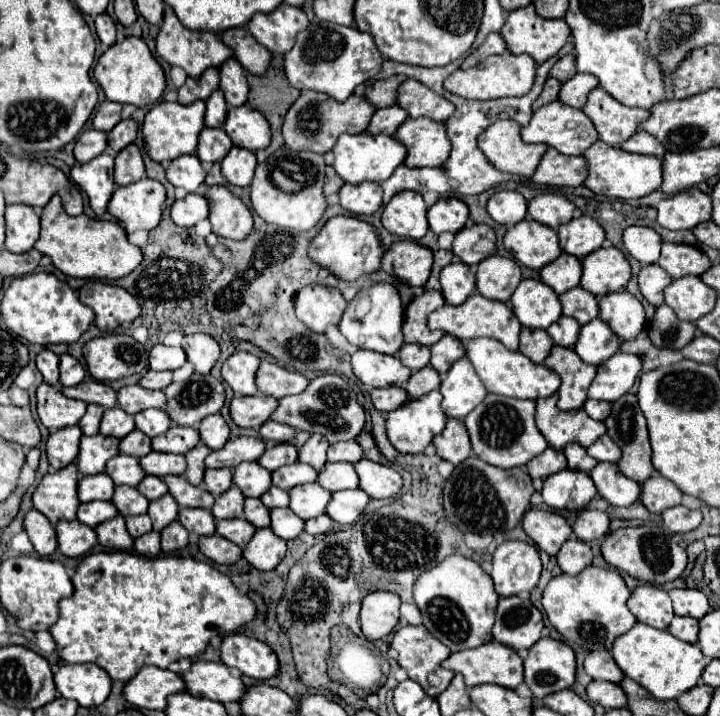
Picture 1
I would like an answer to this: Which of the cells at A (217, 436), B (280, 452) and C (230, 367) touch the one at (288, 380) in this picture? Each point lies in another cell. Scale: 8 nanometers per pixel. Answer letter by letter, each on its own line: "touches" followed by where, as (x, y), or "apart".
A: apart
B: apart
C: touches (255, 378)

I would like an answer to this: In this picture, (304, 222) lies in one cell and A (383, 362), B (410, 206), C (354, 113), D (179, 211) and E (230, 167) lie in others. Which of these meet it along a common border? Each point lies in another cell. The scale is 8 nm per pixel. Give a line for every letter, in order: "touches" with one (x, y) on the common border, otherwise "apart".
A: apart
B: apart
C: touches (303, 150)
D: apart
E: touches (253, 175)

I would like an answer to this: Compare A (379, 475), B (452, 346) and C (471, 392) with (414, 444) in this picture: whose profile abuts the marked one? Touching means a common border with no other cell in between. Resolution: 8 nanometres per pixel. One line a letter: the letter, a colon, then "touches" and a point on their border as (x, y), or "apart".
A: apart
B: apart
C: touches (441, 403)

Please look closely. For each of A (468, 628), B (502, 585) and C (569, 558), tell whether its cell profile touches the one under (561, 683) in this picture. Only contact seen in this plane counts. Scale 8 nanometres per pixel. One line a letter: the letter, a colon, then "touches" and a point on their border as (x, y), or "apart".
A: apart
B: apart
C: apart

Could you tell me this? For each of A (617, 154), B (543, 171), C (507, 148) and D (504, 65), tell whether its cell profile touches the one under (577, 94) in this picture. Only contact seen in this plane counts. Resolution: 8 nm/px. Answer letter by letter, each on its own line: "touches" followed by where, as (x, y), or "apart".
A: apart
B: apart
C: apart
D: apart

